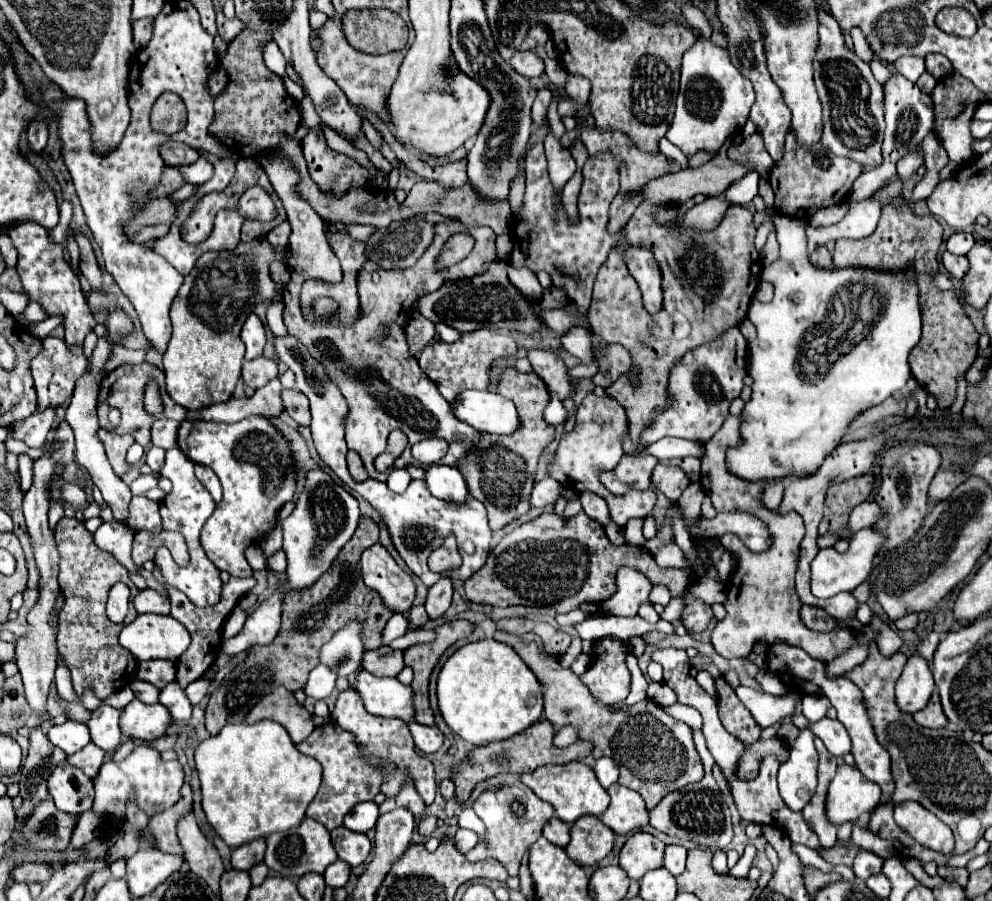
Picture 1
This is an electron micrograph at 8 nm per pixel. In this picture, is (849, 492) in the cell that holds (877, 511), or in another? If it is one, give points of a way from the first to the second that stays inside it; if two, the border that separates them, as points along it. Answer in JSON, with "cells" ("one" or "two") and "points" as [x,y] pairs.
{"cells":"two","points":[[854,533],[848,527],[851,512],[859,504],[873,498]]}

